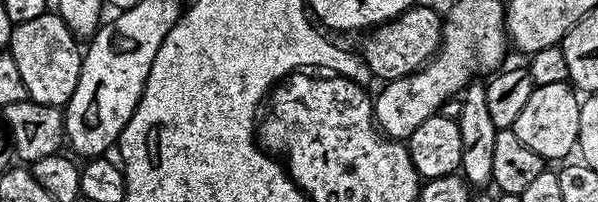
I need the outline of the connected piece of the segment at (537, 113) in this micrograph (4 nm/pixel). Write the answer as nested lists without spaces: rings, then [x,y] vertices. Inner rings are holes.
[[[568,81],[562,83],[546,83],[537,85],[526,105],[519,112],[511,125],[514,135],[530,147],[530,151],[538,151],[538,155],[544,157],[545,162],[563,162],[568,152],[577,148],[580,132],[578,131],[578,119],[580,118],[581,98],[577,90]]]

